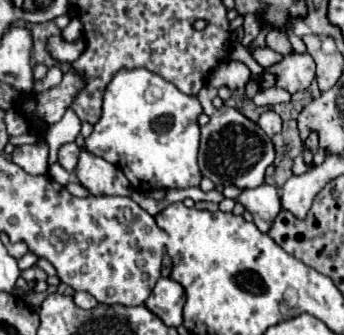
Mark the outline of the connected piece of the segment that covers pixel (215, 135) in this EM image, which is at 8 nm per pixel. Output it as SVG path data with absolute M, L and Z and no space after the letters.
M206 106L204 110L210 116L210 122L202 126L200 138L200 156L198 164L206 178L210 178L216 186L238 186L238 188L256 188L264 184L264 170L274 162L274 144L264 134L264 130L244 118L236 108L214 108Z

